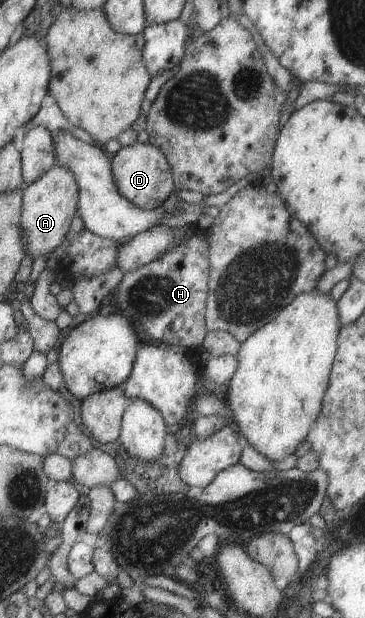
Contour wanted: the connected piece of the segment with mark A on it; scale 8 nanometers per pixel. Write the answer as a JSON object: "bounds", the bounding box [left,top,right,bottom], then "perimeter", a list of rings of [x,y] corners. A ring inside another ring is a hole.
{"bounds":[20,163,78,260],"perimeter":[[[55,163],[36,181],[25,184],[21,190],[20,237],[24,253],[33,260],[40,255],[48,256],[65,240],[70,221],[77,209],[78,192],[74,175]]]}

